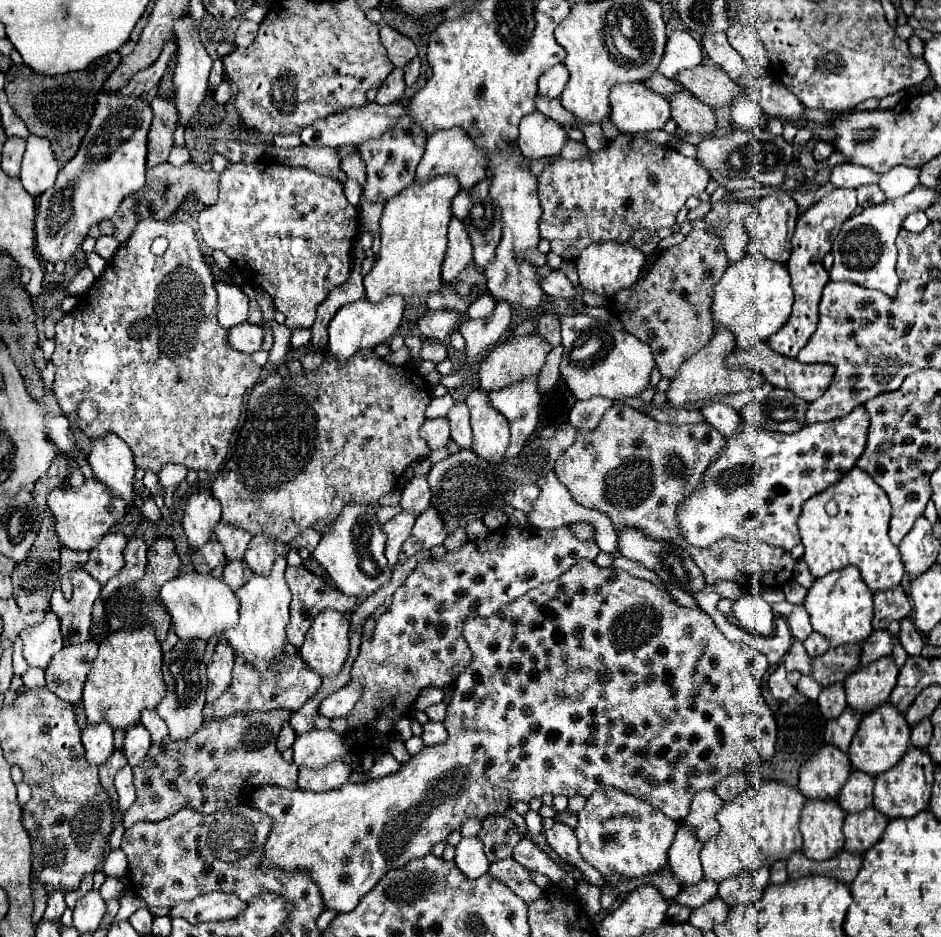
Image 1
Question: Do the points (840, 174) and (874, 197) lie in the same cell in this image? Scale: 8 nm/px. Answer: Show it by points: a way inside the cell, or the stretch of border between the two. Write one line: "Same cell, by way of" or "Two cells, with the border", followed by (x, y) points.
Two cells, with the border (856, 190), (858, 188), (861, 188), (861, 185), (878, 184)

